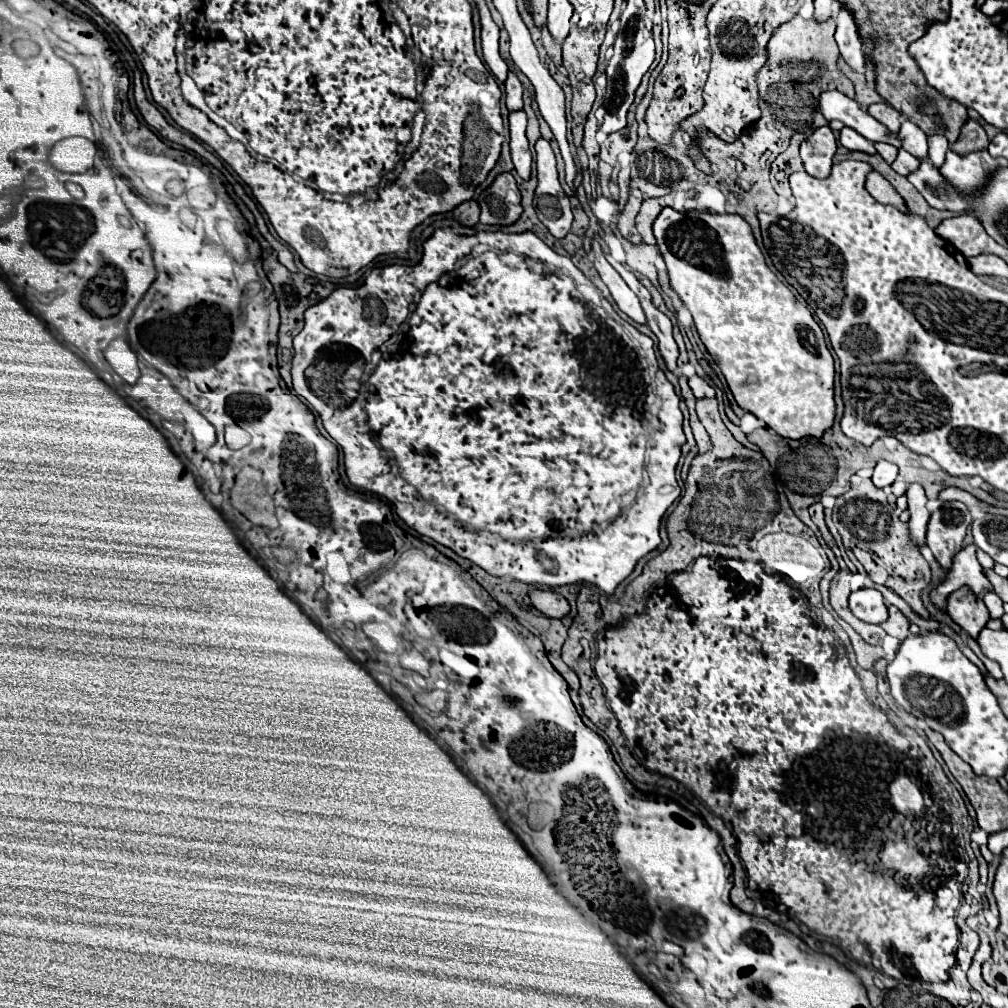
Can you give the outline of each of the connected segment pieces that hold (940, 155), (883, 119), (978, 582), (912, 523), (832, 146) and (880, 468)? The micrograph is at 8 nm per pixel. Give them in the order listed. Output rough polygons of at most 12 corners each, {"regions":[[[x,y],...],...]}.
{"regions":[[[941,134],[929,136],[927,160],[935,168],[945,162],[949,142]],[[887,104],[867,110],[885,124],[889,134],[899,132],[899,112]],[[969,544],[955,554],[947,580],[931,590],[939,608],[961,586],[975,594],[991,590]],[[909,484],[909,540],[925,544],[929,522],[927,496],[919,484]],[[817,128],[803,144],[805,172],[831,174],[837,140],[831,128]],[[879,460],[873,472],[877,488],[893,484],[897,466],[887,460]]]}

